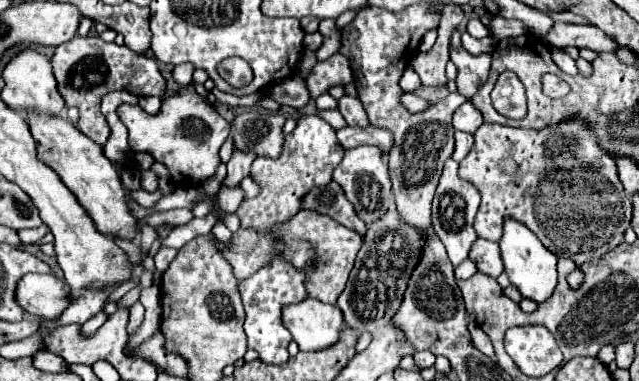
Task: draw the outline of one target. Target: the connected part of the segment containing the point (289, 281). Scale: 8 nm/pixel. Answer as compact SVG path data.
M273 259L261 271L241 281L239 293L243 299L245 313L247 313L245 335L247 335L249 349L255 349L259 353L259 359L265 363L275 363L275 365L285 363L289 359L287 345L291 343L291 333L281 323L281 307L289 303L299 303L307 297L305 273L295 269L291 263L283 259Z

